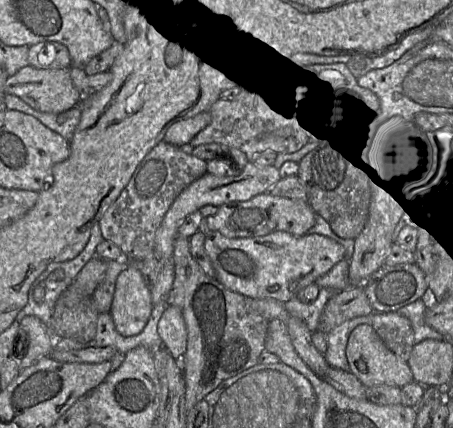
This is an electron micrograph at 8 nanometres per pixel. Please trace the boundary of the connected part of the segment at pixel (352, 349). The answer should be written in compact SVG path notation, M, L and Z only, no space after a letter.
M371 323L358 325L349 335L346 356L352 372L365 386L391 385L402 388L414 381L408 362L395 354Z

